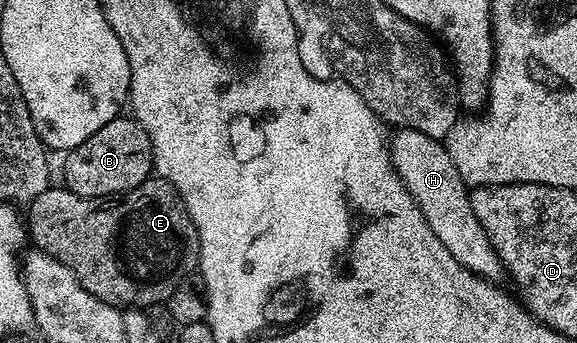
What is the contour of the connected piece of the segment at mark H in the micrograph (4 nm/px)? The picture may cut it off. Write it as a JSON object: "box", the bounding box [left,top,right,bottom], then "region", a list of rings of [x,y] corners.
{"box":[390,129,505,283],"region":[[[413,129],[395,130],[390,137],[392,166],[402,179],[405,189],[410,191],[413,202],[420,208],[423,220],[430,223],[430,230],[438,235],[439,245],[450,251],[451,257],[458,259],[474,275],[483,277],[485,282],[496,283],[505,276],[504,264],[496,254],[491,239],[486,235],[482,223],[474,215],[474,207],[469,186],[464,184],[454,159],[450,159],[448,146],[443,140],[422,135]]]}

